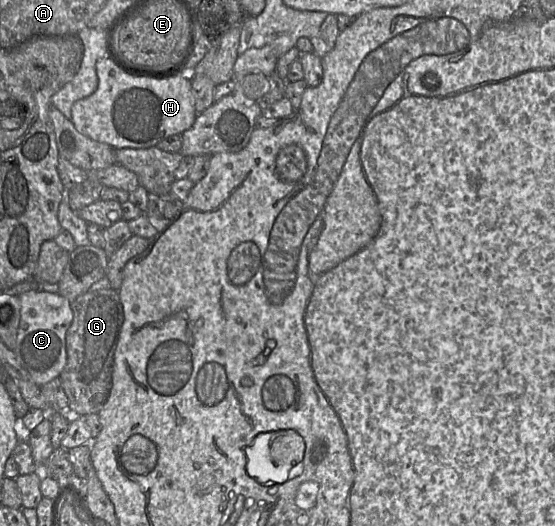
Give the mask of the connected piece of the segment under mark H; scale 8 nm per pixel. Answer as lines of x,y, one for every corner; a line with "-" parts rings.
106,56
95,64
98,86
90,96
76,101
71,109
71,122
82,135
111,146
113,149
142,149
154,147
161,140
190,129
197,117
192,94
192,83
187,71
182,71
166,79
134,77
119,69

